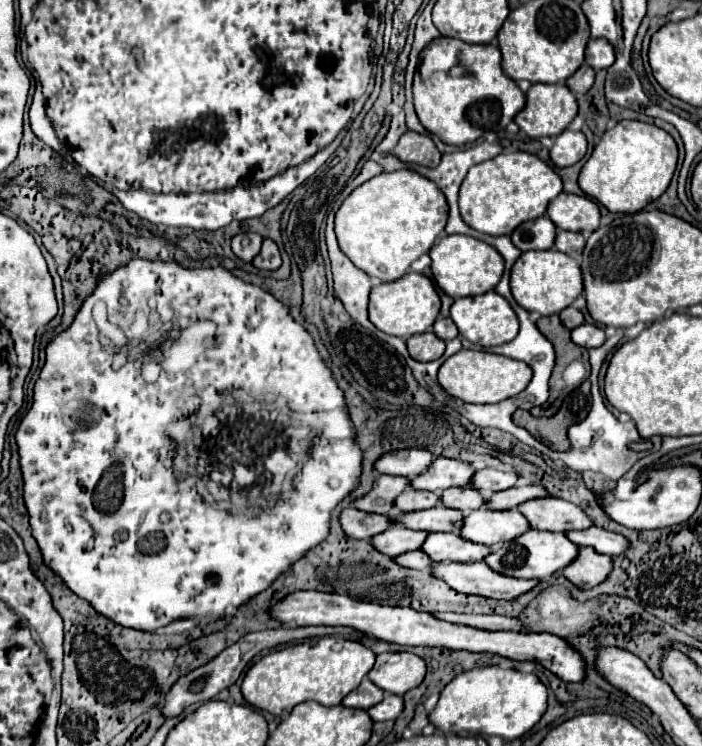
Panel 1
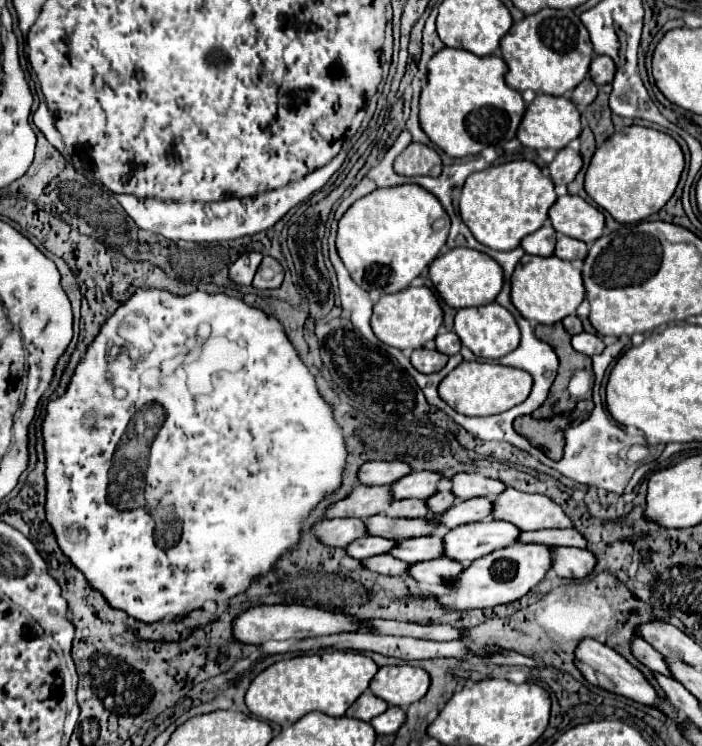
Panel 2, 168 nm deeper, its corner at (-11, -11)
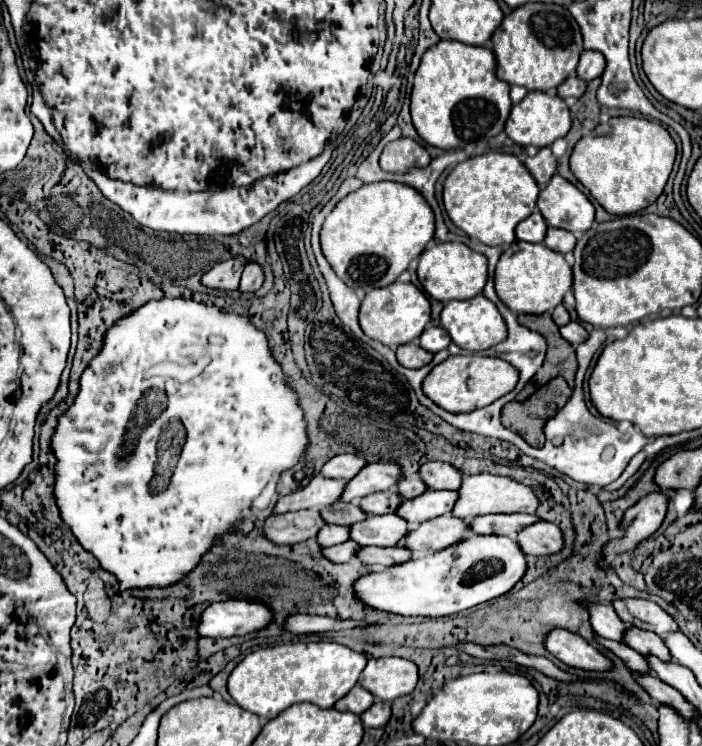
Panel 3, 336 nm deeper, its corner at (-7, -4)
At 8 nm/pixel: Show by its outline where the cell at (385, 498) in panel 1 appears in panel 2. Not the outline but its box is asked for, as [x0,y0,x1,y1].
[325,485,391,517]

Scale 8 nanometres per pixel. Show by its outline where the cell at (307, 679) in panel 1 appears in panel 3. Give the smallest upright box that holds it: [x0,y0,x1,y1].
[227,642,365,720]

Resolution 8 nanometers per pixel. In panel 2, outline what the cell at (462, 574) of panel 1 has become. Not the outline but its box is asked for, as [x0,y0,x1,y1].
[407,557,463,585]

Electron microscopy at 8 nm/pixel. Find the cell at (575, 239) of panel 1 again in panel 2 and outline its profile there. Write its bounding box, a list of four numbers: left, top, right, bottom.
[553,235,587,261]

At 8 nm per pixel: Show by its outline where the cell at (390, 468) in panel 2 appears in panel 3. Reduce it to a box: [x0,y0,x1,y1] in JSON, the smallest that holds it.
[321,454,367,480]

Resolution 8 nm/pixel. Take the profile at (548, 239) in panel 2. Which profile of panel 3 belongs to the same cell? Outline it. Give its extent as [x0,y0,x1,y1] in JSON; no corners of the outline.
[515,210,547,244]

